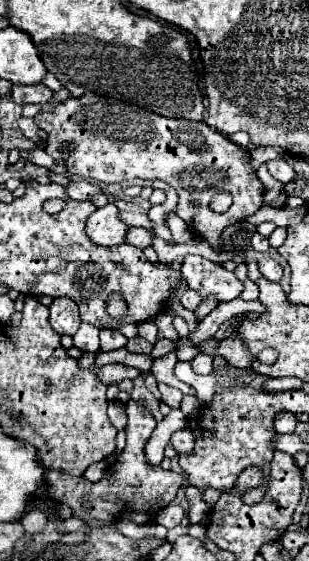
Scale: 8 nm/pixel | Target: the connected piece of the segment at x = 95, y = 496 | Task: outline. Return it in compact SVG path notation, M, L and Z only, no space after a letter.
M130 399L126 403L126 415L128 415L126 447L124 447L122 455L116 459L116 463L104 471L104 477L100 481L90 483L84 477L74 477L68 473L58 473L58 471L46 473L48 495L52 495L56 501L62 501L64 505L68 505L72 509L72 515L82 521L130 519L134 523L148 523L157 514L160 507L166 507L176 497L180 485L184 483L182 475L164 471L162 467L150 467L146 463L144 445L150 439L152 431L156 429L156 421L150 415L150 411L144 405Z

